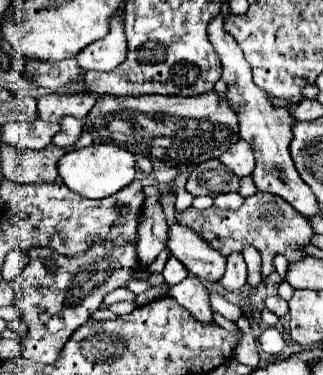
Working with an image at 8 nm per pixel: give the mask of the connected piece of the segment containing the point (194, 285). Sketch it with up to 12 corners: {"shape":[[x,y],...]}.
{"shape":[[189,274],[169,286],[175,298],[199,322],[211,322],[205,284]]}

